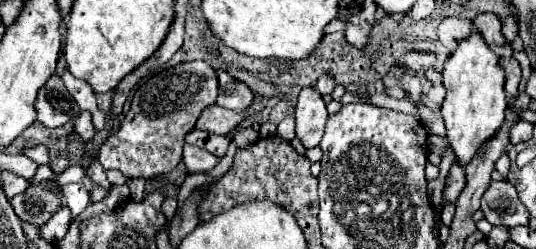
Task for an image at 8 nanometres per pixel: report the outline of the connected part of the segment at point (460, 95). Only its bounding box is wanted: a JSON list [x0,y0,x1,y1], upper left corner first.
[442,32,508,166]

